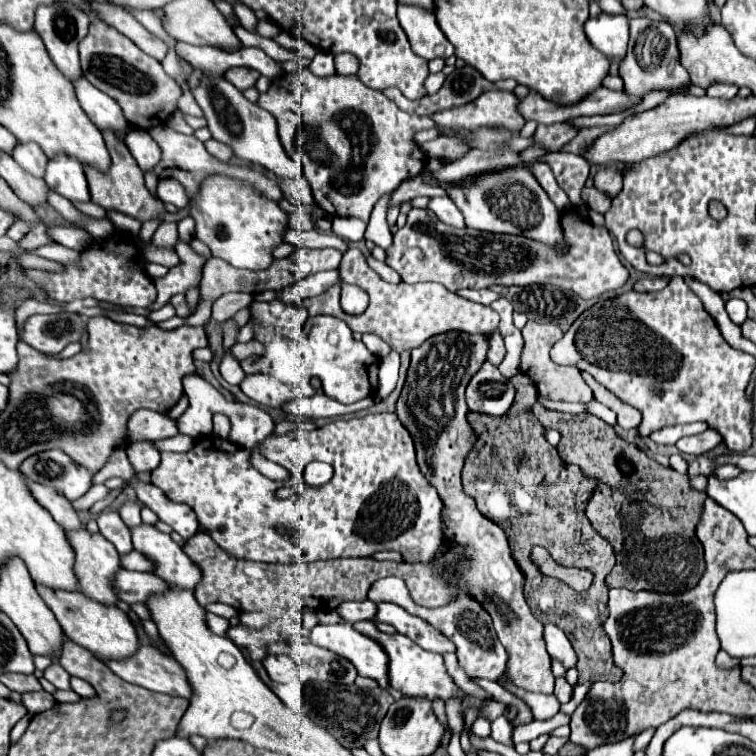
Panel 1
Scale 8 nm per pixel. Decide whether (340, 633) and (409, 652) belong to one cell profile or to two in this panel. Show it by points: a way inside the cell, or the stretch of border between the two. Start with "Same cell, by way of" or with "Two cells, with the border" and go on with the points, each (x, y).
Two cells, with the border (354, 628), (354, 630), (377, 640), (388, 653), (388, 676), (391, 689)

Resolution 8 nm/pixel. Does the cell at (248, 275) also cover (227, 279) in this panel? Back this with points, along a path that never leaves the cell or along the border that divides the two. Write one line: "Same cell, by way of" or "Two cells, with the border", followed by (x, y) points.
Same cell, by way of (237, 275)

